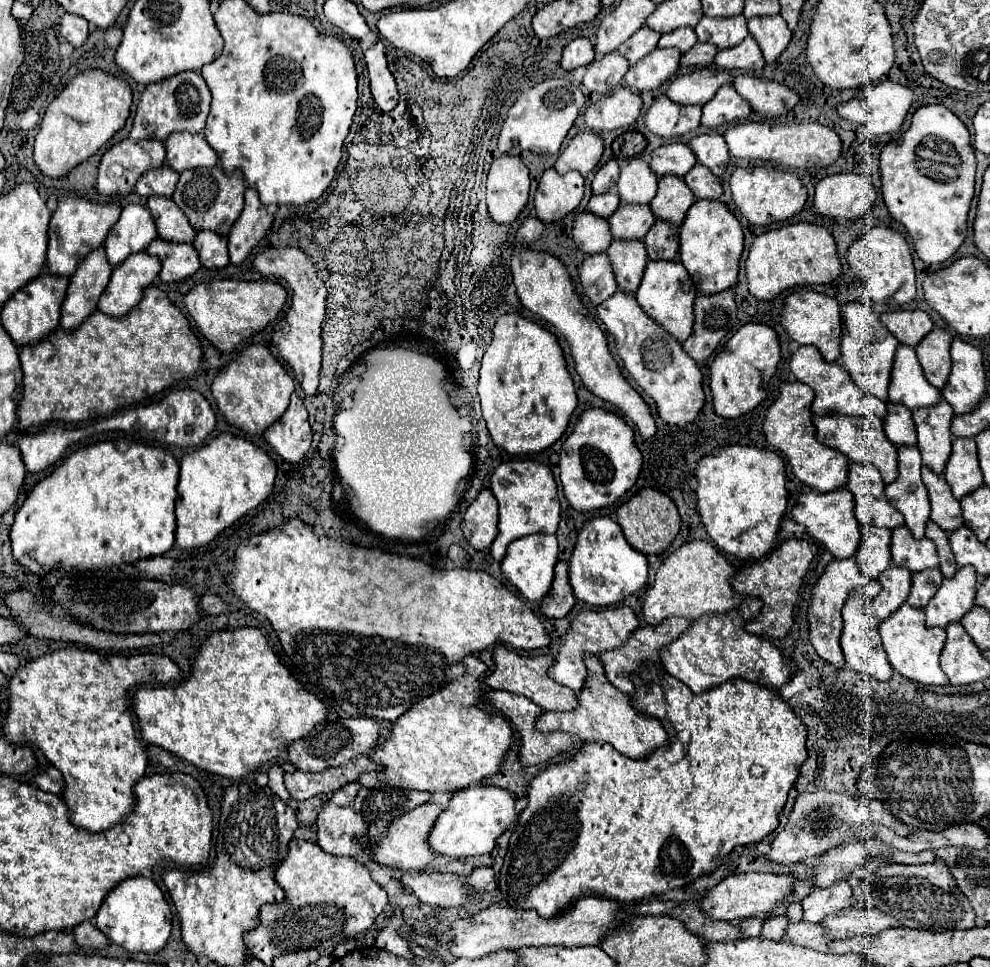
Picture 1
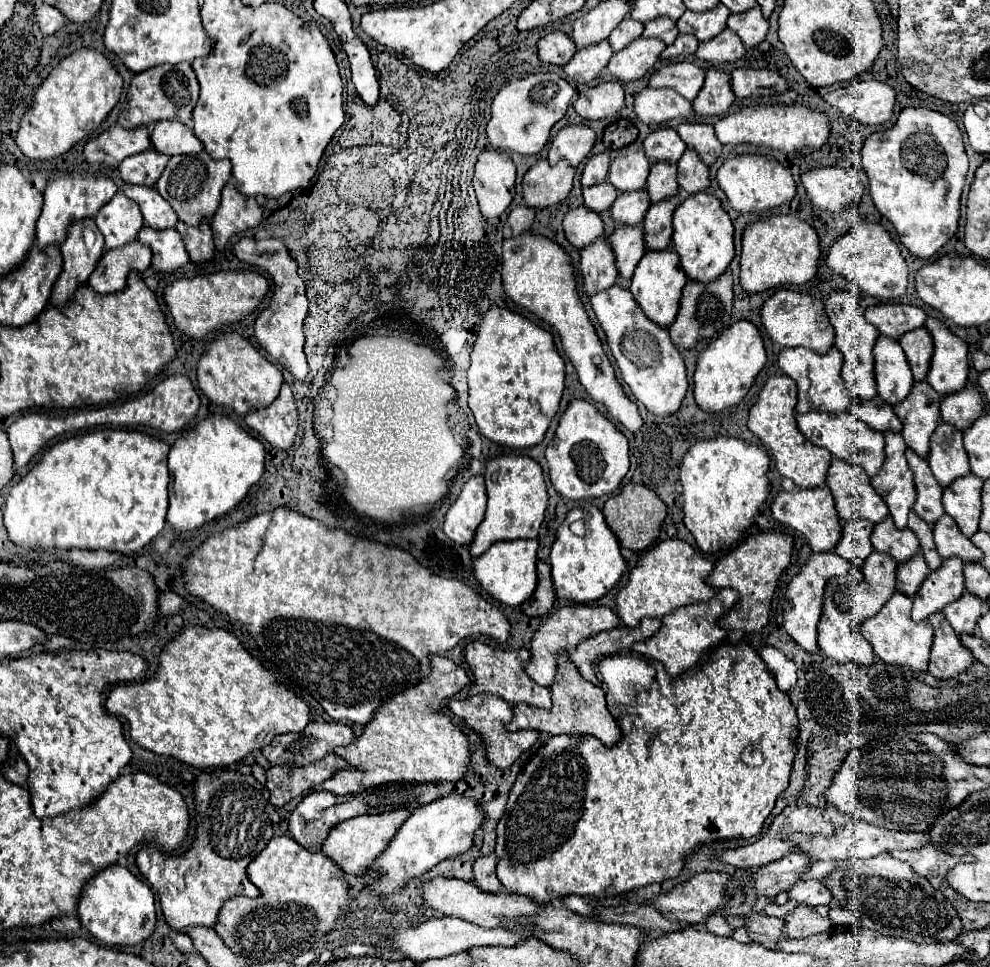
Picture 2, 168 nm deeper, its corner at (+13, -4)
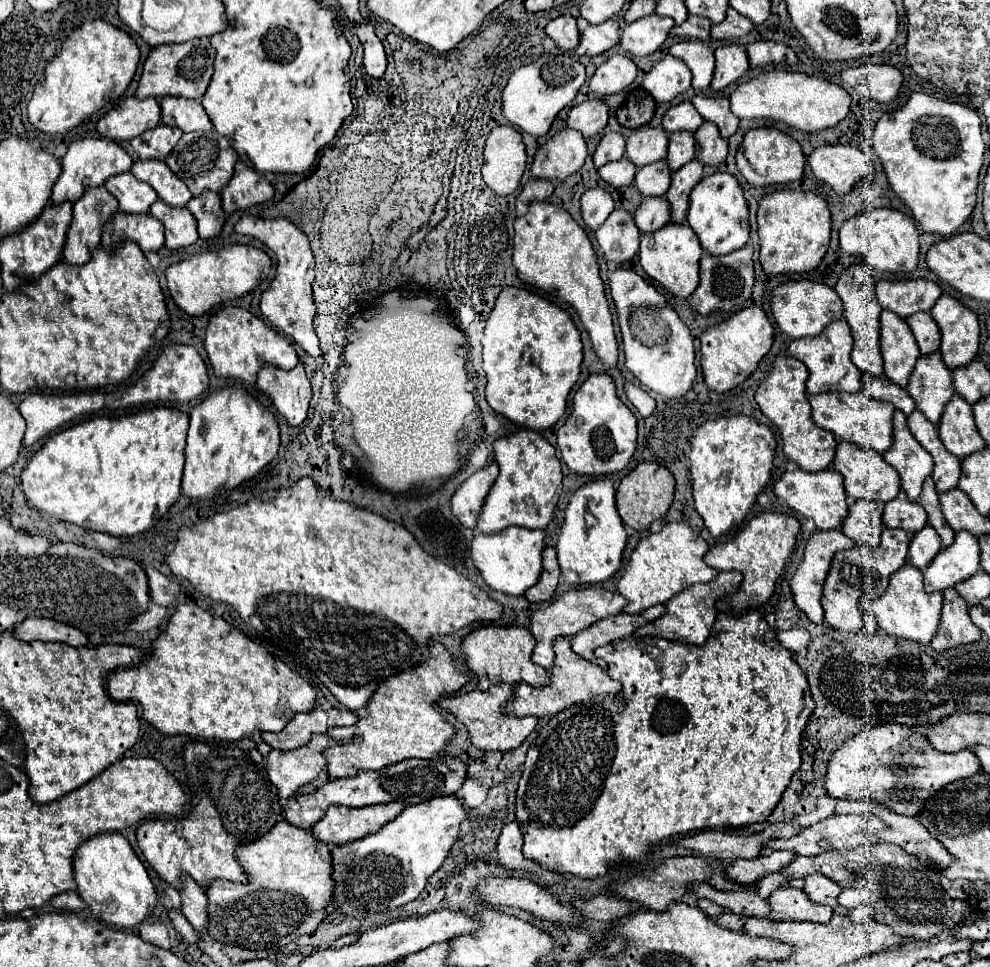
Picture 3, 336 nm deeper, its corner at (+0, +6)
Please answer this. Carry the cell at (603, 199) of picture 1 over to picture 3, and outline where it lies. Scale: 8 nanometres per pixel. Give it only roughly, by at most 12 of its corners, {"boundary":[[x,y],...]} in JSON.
{"boundary":[[629,160],[605,164],[599,176],[613,188],[631,186],[637,168]]}

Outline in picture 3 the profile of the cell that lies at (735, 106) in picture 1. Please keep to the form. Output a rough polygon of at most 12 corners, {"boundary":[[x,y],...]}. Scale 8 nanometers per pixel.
{"boundary":[[717,48],[713,92],[721,92],[749,70],[745,48]]}

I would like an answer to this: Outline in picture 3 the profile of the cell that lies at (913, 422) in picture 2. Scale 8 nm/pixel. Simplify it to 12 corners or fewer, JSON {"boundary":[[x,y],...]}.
{"boundary":[[939,352],[917,360],[907,392],[931,424],[955,394]]}

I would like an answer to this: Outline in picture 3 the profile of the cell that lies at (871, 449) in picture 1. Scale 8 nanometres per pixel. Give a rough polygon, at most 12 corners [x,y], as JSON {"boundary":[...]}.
{"boundary":[[869,392],[809,396],[813,422],[841,442],[893,446],[891,404]]}

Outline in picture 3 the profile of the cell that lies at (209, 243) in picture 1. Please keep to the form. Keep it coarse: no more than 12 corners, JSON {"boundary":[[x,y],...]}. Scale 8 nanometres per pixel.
{"boundary":[[205,192],[191,198],[187,210],[203,240],[221,234],[225,214],[221,196]]}

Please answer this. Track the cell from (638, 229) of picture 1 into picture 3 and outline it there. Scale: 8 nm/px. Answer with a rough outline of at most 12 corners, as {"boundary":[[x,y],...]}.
{"boundary":[[667,160],[649,164],[635,174],[643,196],[665,196],[671,184]]}

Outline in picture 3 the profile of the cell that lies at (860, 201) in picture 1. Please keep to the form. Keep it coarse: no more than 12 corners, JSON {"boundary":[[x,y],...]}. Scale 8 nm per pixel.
{"boundary":[[821,146],[809,156],[817,180],[837,194],[871,172],[853,146]]}

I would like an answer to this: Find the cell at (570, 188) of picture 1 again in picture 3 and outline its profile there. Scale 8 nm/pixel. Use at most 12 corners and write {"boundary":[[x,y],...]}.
{"boundary":[[561,130],[537,150],[537,180],[563,182],[585,164],[581,132]]}

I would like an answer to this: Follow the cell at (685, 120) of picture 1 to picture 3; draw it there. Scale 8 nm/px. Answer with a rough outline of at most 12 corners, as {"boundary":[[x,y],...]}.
{"boundary":[[665,56],[645,76],[643,88],[667,104],[691,88],[683,60]]}

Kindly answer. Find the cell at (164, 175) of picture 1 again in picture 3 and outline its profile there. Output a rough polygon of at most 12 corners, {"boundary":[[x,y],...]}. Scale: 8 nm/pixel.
{"boundary":[[159,124],[131,140],[139,160],[165,160],[181,134]]}

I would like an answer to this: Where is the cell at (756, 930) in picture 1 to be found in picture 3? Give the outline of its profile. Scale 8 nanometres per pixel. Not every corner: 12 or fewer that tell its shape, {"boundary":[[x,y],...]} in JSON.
{"boundary":[[699,900],[697,906],[711,918],[723,914],[723,906],[711,900]]}

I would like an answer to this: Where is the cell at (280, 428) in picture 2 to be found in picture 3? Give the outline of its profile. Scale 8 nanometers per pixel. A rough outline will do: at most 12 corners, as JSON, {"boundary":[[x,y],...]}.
{"boundary":[[261,368],[257,386],[289,426],[303,424],[311,384],[291,372]]}

